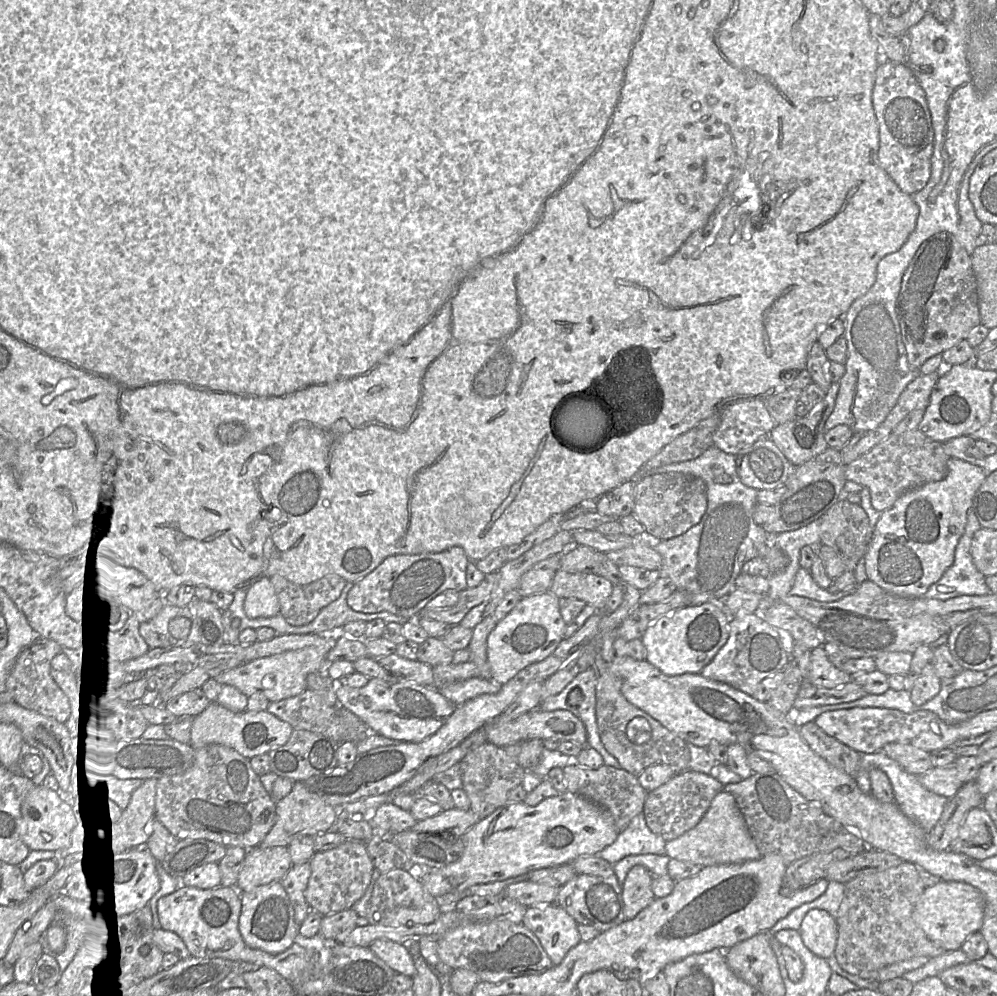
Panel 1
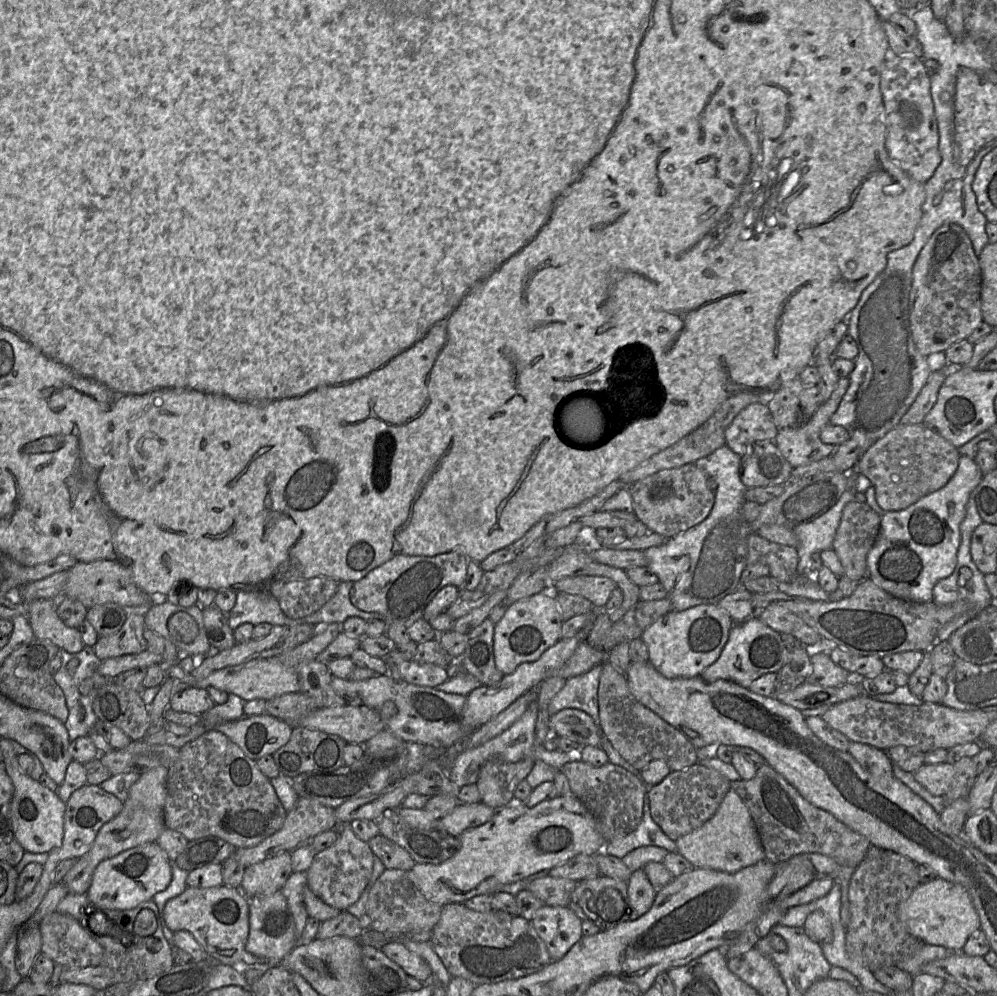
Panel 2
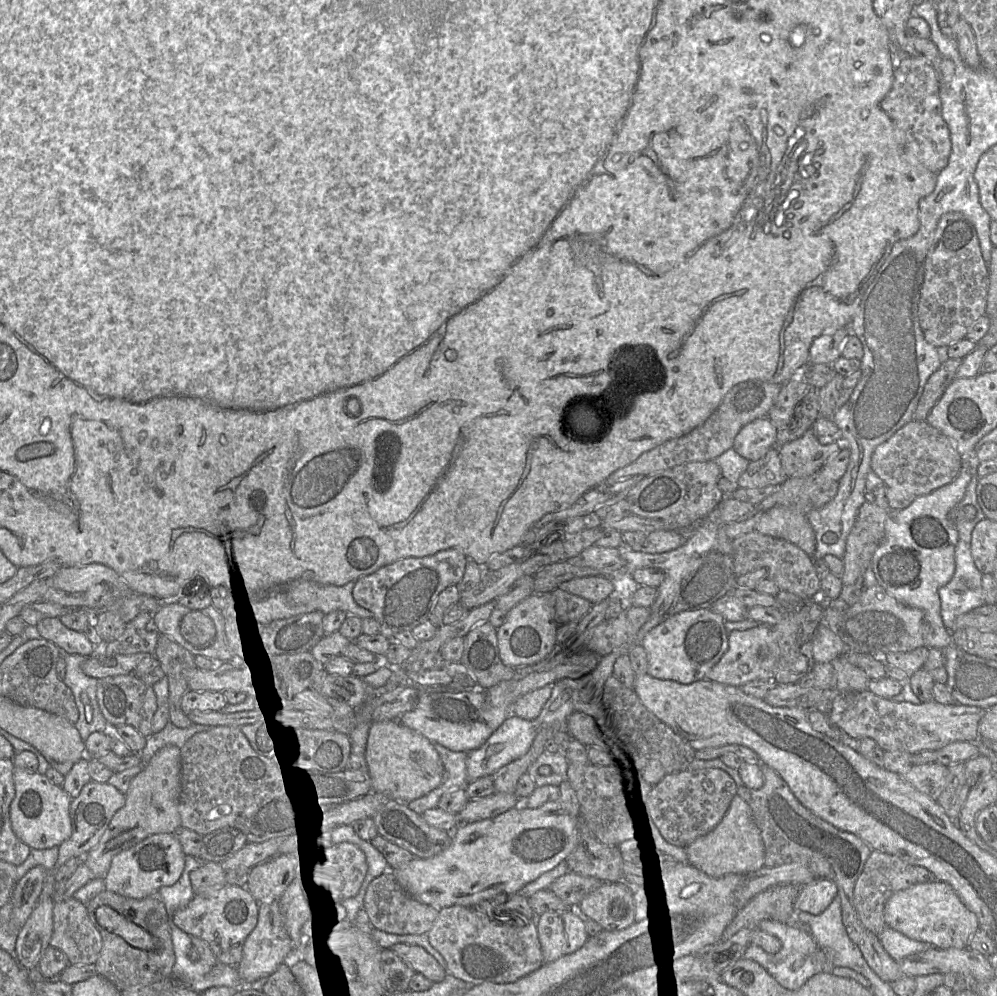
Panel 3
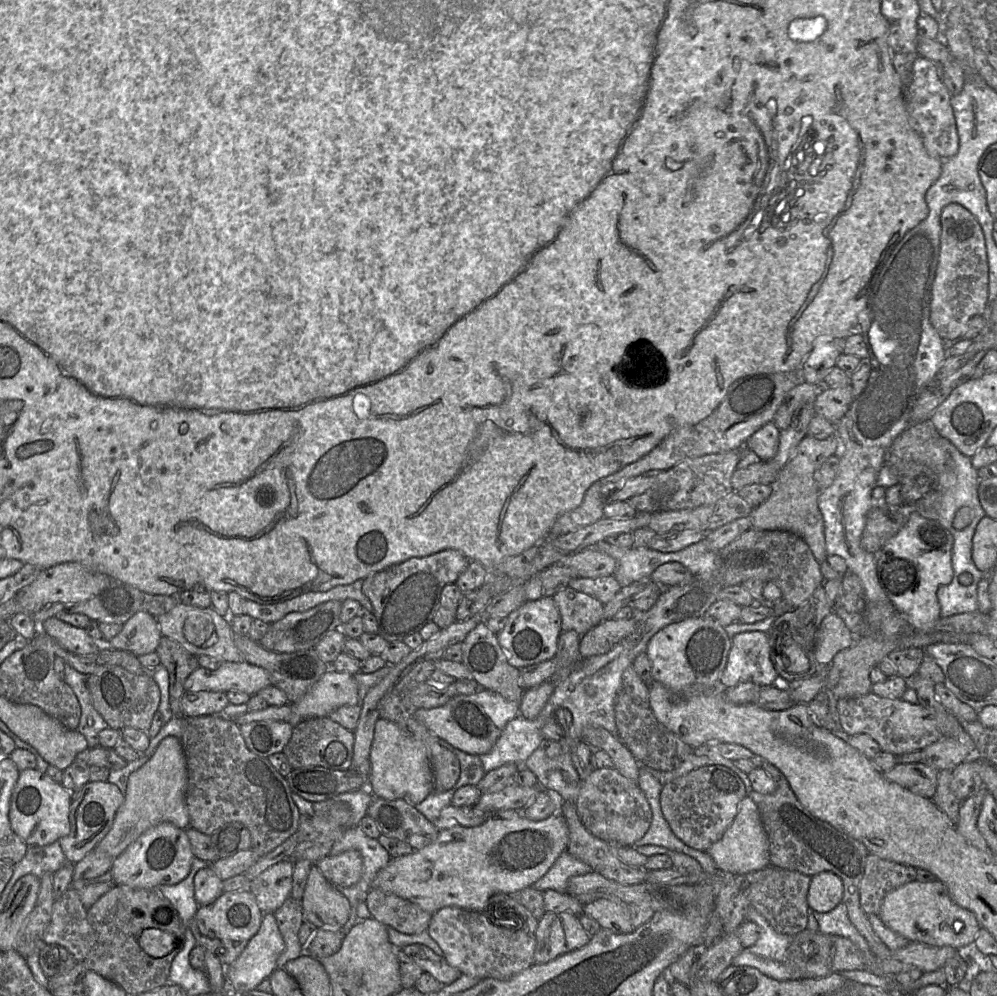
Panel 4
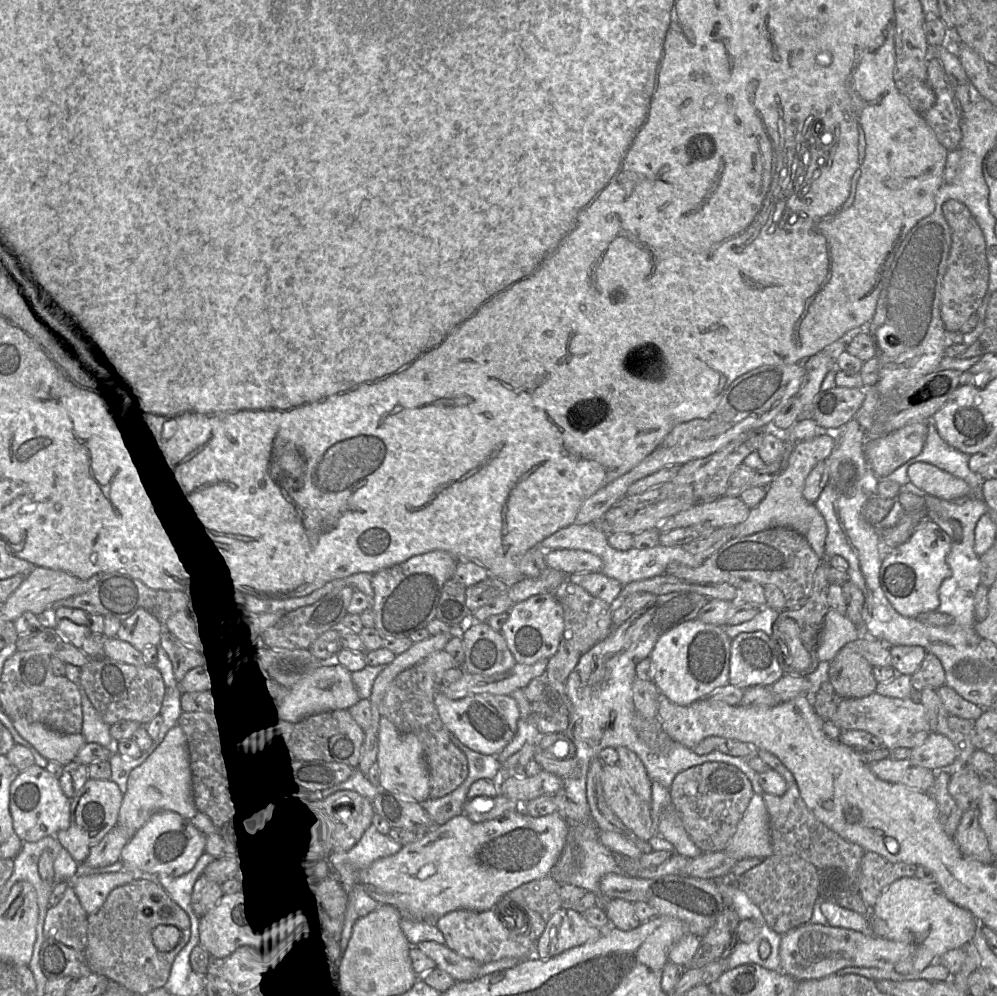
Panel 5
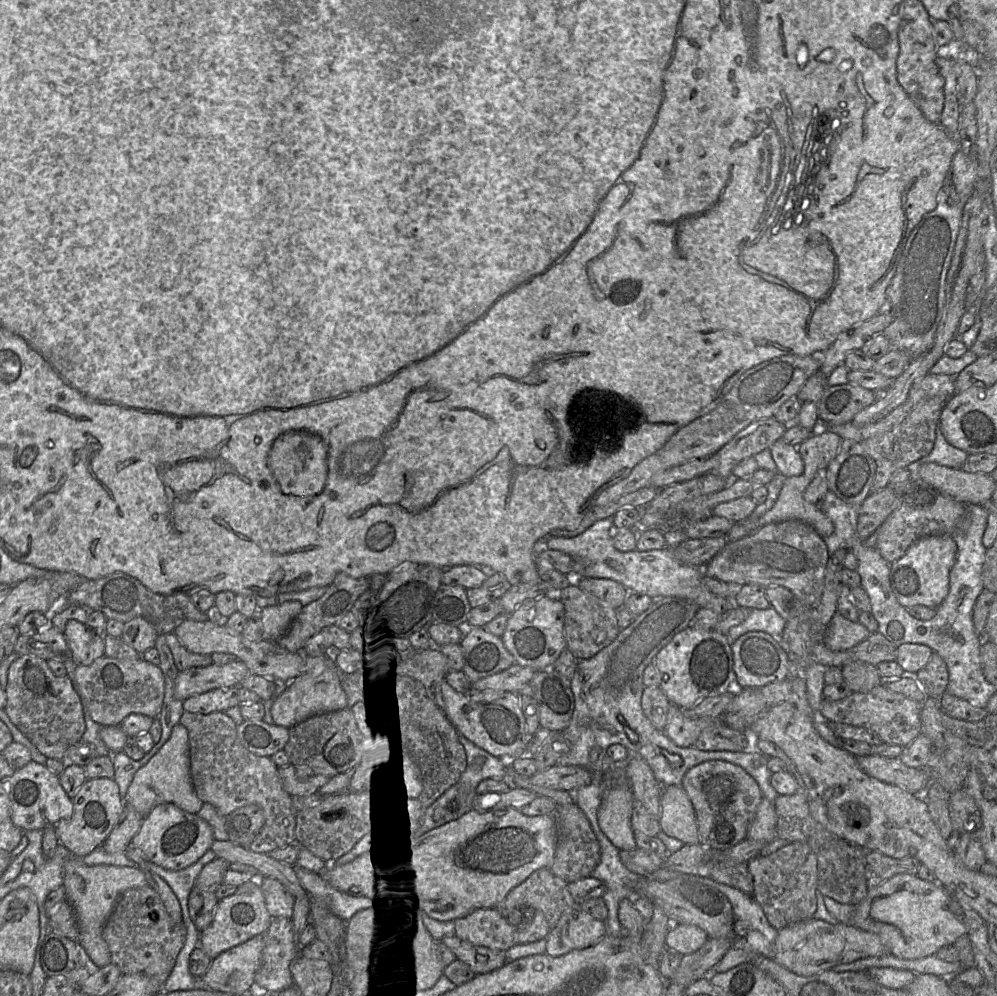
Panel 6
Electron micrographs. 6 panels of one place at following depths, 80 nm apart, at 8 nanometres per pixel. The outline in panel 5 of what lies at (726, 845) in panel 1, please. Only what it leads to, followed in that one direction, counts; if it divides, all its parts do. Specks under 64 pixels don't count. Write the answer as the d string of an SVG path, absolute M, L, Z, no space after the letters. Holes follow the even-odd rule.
M755 793L751 798L724 851L738 861L750 857L766 859L773 854L769 813L761 795Z

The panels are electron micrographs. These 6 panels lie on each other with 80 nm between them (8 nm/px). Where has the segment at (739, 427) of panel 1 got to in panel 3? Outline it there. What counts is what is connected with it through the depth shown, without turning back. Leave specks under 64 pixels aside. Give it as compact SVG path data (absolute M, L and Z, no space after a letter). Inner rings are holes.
M769 417L756 419L740 430L734 440L733 448L750 462L759 460L766 455L769 449L776 447L778 431L779 430L771 422Z

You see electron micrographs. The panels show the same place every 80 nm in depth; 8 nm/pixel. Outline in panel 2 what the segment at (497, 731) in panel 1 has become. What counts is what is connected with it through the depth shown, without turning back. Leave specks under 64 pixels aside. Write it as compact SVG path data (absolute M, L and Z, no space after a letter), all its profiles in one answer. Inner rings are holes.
M563 709L549 718L552 735L567 737L580 746L600 747L601 727L597 727L590 715L578 709Z

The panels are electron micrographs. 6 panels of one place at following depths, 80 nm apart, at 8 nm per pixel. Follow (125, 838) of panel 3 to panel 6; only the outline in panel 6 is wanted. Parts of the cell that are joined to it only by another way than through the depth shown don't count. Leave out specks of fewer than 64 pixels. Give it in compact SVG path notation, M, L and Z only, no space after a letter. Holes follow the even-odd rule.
M179 723L173 727L169 739L160 750L147 764L137 770L124 798L124 806L131 805L143 817L146 817L155 806L164 803L172 803L180 809L192 814L197 814L204 805L195 792L191 777L188 730Z

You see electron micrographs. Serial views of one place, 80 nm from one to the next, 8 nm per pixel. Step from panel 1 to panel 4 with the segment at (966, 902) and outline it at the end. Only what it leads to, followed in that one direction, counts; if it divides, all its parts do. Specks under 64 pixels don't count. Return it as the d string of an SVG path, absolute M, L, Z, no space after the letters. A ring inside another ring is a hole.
M914 880L892 890L883 899L878 916L889 929L909 942L934 947L949 946L958 950L969 950L980 929L975 915L957 905L950 897L946 886L938 880Z

